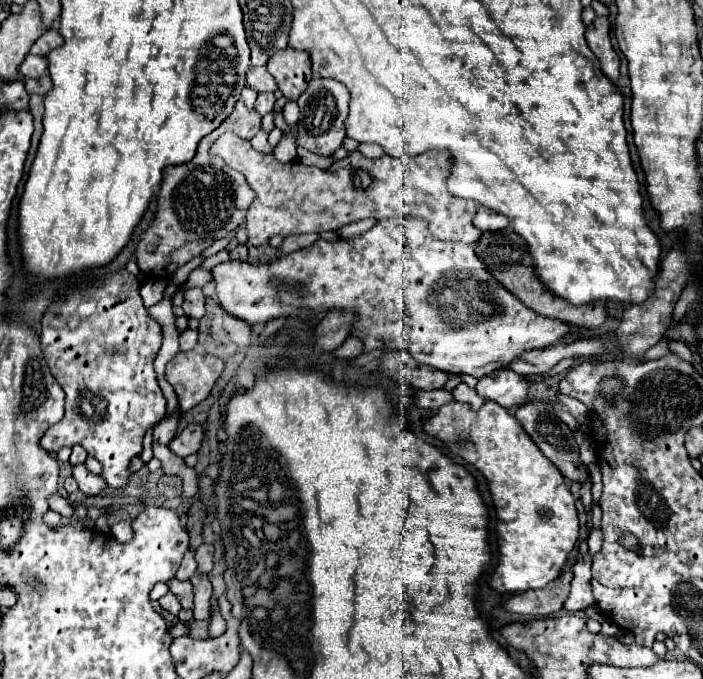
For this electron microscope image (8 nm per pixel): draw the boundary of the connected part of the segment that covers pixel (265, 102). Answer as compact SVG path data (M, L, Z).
M259 94L257 102L255 102L255 110L265 116L267 112L273 112L273 104L275 104L275 96L273 94Z

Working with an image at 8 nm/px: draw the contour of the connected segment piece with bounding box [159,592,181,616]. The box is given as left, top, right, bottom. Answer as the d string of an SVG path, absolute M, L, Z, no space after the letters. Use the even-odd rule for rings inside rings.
M167 592L161 600L159 600L159 604L163 606L163 610L167 610L169 614L173 614L173 616L177 616L177 612L181 610L181 606L179 606L179 600L171 594L171 592Z

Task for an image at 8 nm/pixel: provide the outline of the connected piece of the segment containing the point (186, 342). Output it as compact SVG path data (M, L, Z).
M187 328L185 332L181 332L179 346L181 346L181 350L193 350L197 346L197 330Z

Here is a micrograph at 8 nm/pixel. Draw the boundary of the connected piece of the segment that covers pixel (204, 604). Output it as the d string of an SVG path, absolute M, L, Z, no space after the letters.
M195 574L191 578L195 590L195 620L209 620L211 618L211 582L205 574Z

